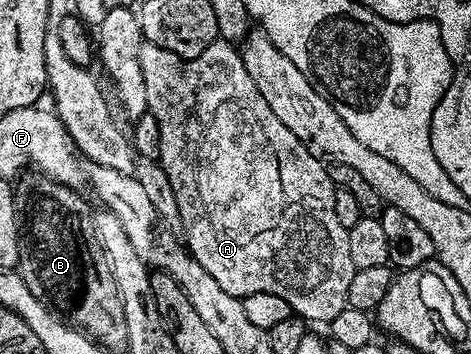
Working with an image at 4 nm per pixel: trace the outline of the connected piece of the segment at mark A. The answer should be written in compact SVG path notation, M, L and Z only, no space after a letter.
M216 40L210 44L197 58L182 60L177 54L165 50L156 44L144 42L141 46L141 74L145 78L145 98L147 99L147 111L157 120L157 130L161 132L161 146L159 147L159 163L163 165L169 183L173 185L173 194L177 194L177 210L185 229L185 243L191 255L213 274L213 278L221 285L221 290L229 290L229 294L244 298L251 294L277 294L285 299L291 307L292 313L302 316L308 322L323 320L329 322L341 314L341 310L348 308L349 282L353 282L355 267L353 258L349 258L349 234L347 228L341 226L337 218L337 210L333 210L333 198L335 197L335 184L327 173L328 165L323 161L313 158L305 146L269 110L269 102L261 98L261 90L253 86L253 78L249 78L249 70L245 70L243 58L238 47L233 46L232 41Z

